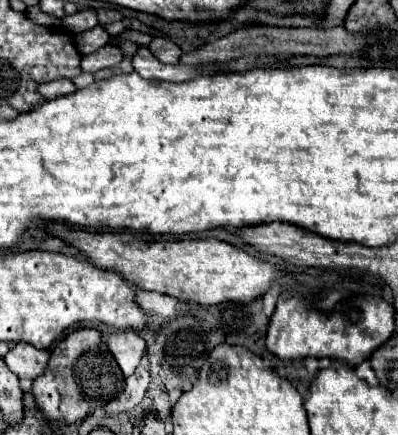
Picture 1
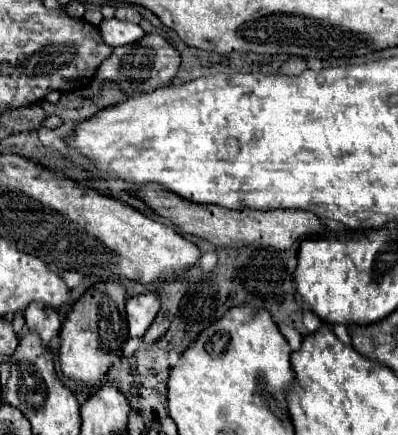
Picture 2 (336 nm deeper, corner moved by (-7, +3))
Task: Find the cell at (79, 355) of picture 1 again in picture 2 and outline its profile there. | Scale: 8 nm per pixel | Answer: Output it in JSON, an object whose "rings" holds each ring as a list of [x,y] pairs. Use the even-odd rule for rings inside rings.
{"rings":[[[98,282],[90,286],[80,300],[66,314],[66,320],[60,330],[60,366],[66,378],[80,380],[88,386],[102,382],[104,374],[116,358],[120,358],[122,346],[128,338],[126,322],[126,288],[118,282]]]}

